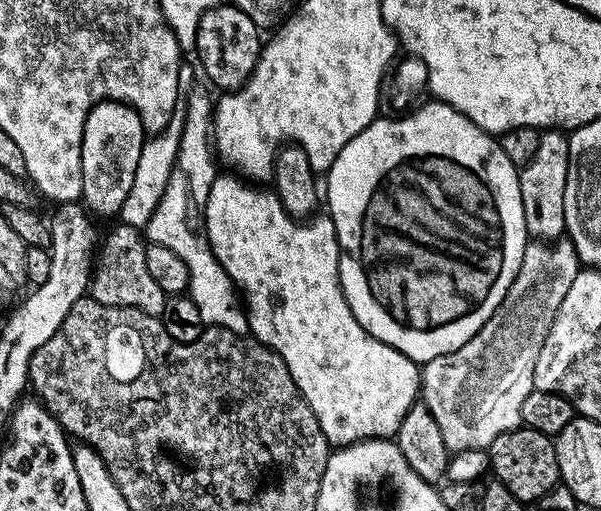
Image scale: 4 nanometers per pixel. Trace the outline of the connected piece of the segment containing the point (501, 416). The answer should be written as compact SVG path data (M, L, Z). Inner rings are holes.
M527 245L516 280L512 280L504 300L500 300L500 308L496 308L484 328L456 352L436 356L436 360L421 367L420 402L439 425L450 452L486 450L496 436L522 426L524 399L534 391L536 356L540 356L552 320L556 320L556 312L580 269L574 249L554 249L558 248Z

